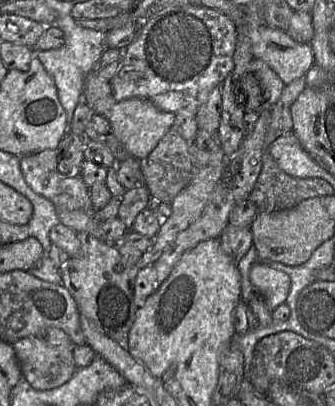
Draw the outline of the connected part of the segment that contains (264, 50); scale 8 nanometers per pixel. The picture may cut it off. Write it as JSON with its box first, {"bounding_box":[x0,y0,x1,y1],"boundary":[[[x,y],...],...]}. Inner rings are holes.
{"bounding_box":[248,24,314,85],"boundary":[[[257,24],[248,26],[248,35],[254,58],[266,62],[285,85],[306,76],[314,65],[312,46],[295,41],[283,30]]]}

